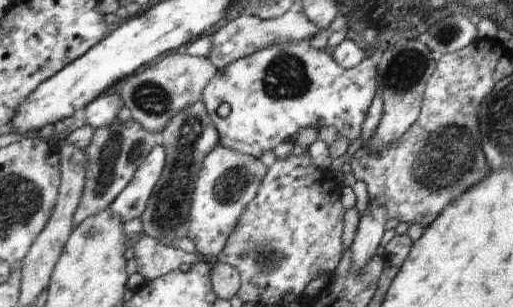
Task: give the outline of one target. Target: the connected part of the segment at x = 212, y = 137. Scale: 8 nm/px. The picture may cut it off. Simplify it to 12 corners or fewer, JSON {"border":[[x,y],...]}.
{"border":[[201,101],[157,145],[169,163],[143,215],[167,247],[191,237],[191,201],[219,145]]}

